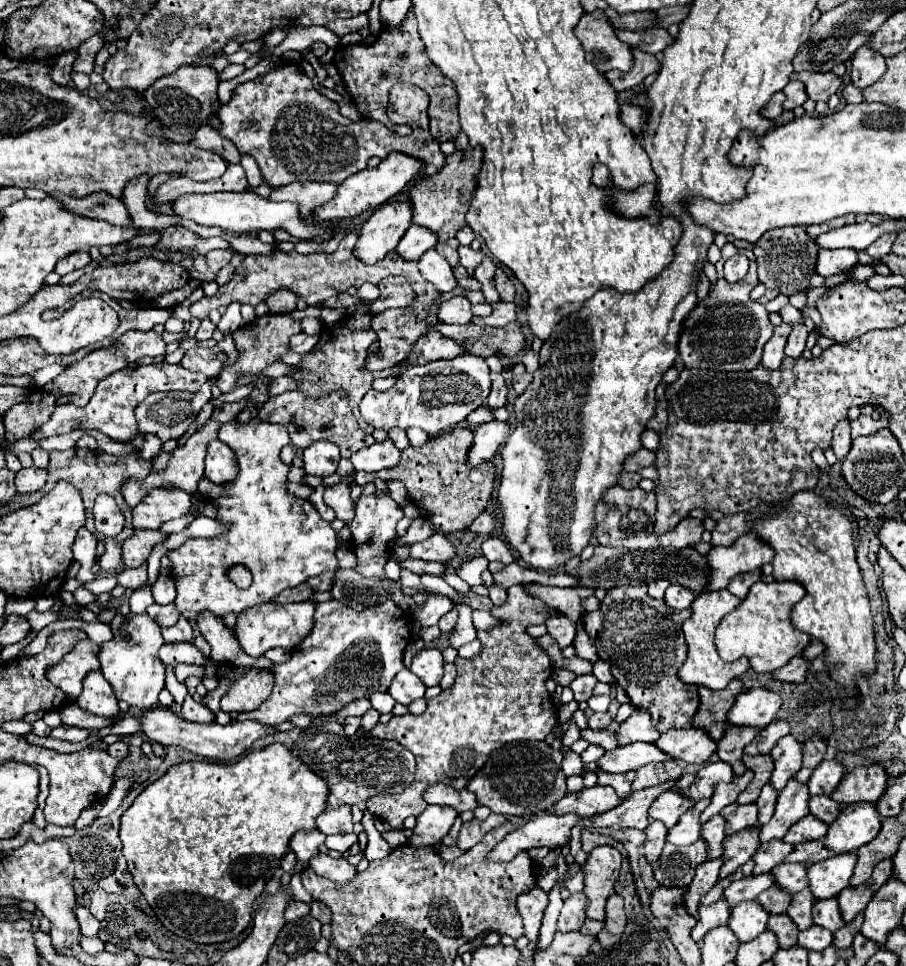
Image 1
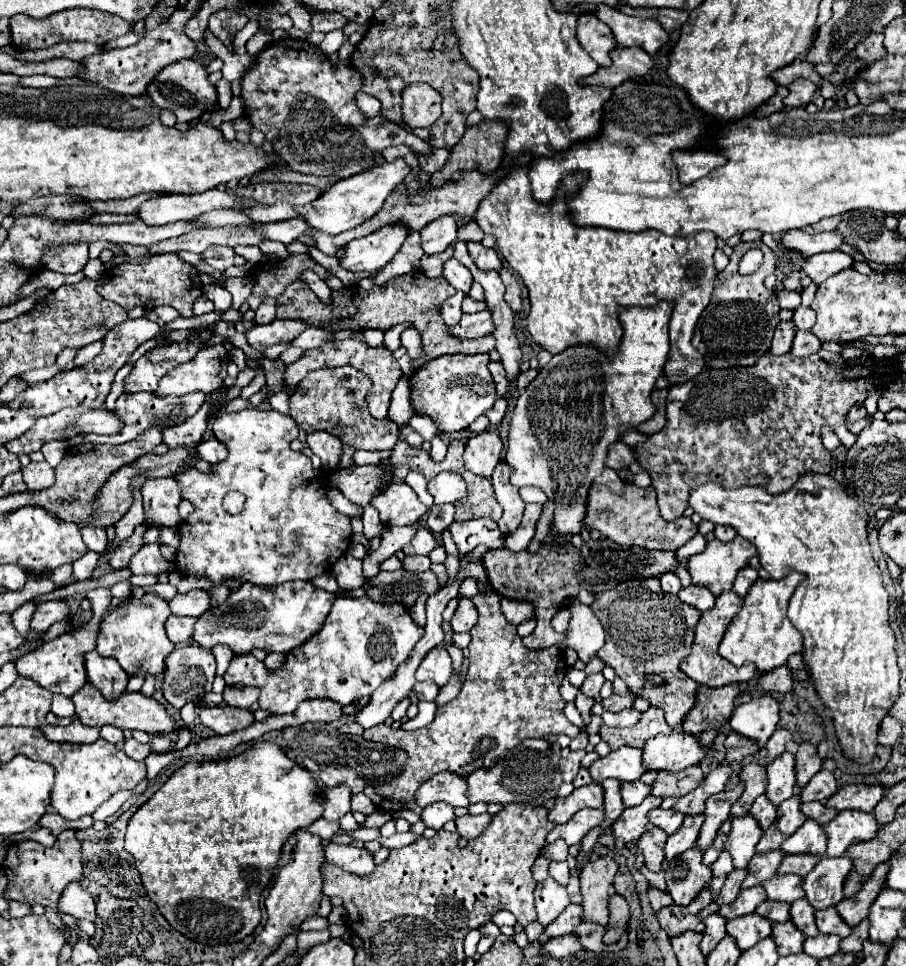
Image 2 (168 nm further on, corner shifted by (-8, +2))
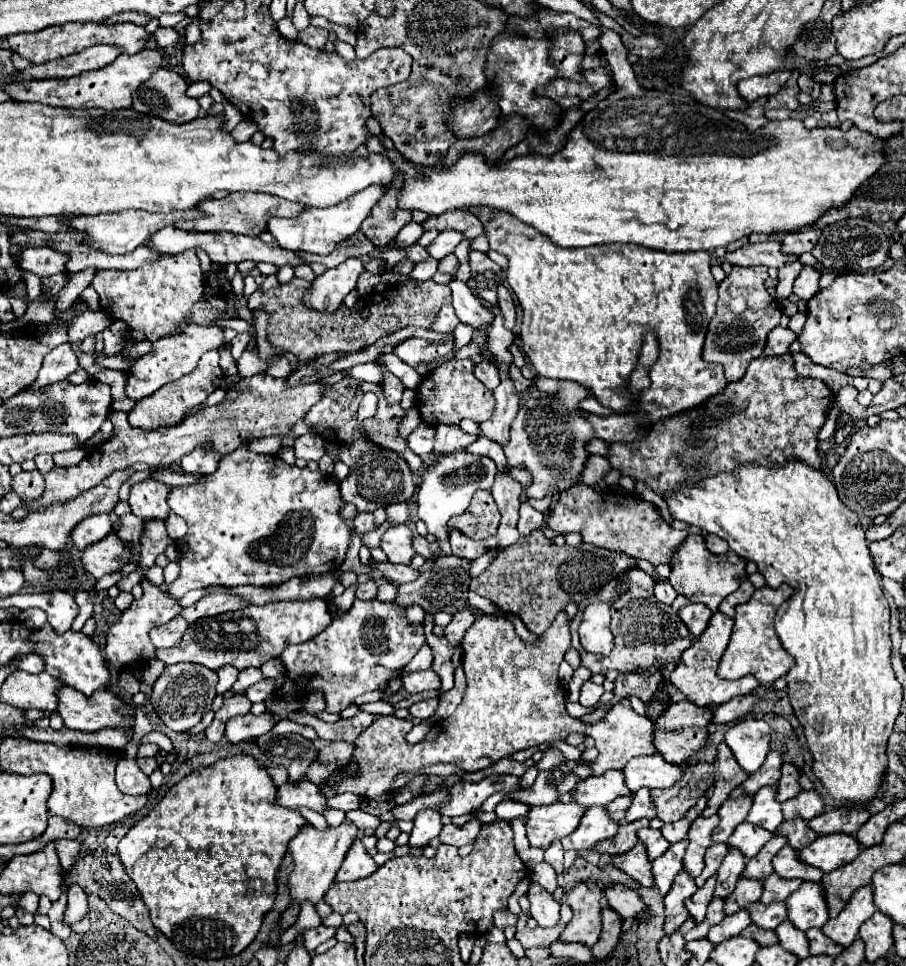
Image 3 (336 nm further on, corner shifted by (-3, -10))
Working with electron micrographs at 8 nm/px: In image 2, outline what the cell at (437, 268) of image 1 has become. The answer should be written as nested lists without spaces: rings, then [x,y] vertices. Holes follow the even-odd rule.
[[[451,258],[449,262],[445,262],[443,276],[447,278],[447,282],[449,282],[455,290],[461,290],[463,294],[469,294],[471,284],[473,284],[473,276],[471,276],[471,272],[469,272],[461,262],[457,262],[455,258]]]

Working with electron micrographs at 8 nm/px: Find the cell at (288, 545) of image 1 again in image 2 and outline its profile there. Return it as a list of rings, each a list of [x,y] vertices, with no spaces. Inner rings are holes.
[[[243,410],[235,414],[219,414],[213,420],[211,430],[215,438],[227,448],[227,458],[213,464],[209,474],[199,470],[187,470],[175,476],[181,498],[193,504],[193,514],[179,524],[181,546],[177,550],[177,566],[191,576],[209,576],[213,580],[211,606],[227,600],[229,590],[223,586],[227,578],[241,578],[257,586],[277,586],[287,580],[313,580],[329,572],[329,568],[347,552],[351,542],[351,518],[341,514],[327,498],[329,474],[325,468],[315,470],[311,458],[289,448],[299,430],[291,416],[283,416],[277,410]],[[241,492],[245,496],[243,512],[229,514],[219,502],[219,494]]]

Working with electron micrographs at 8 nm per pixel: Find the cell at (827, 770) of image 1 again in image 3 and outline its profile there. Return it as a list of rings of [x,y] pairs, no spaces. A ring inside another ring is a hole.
[[[802,790],[796,798],[786,800],[782,804],[782,810],[784,810],[786,820],[792,820],[792,818],[812,820],[814,816],[824,812],[824,802],[818,790]]]

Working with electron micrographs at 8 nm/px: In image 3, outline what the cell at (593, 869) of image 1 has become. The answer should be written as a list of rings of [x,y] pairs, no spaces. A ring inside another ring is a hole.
[[[578,882],[574,890],[566,896],[566,902],[572,906],[574,918],[568,922],[560,940],[564,942],[584,942],[594,946],[600,938],[602,918],[600,918],[600,898],[602,890],[596,882]]]

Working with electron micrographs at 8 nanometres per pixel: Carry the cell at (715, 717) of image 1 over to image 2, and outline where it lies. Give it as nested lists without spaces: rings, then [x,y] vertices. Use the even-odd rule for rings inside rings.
[[[729,684],[723,688],[699,686],[695,708],[687,714],[687,720],[683,720],[681,730],[691,736],[699,736],[703,748],[709,748],[719,728],[729,722],[739,692],[741,690],[737,684]]]

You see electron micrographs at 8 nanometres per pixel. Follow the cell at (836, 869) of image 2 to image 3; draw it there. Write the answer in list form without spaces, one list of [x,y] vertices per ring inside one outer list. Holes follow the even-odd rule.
[[[804,882],[786,898],[786,906],[792,924],[804,932],[808,928],[822,928],[830,918],[822,882]]]

